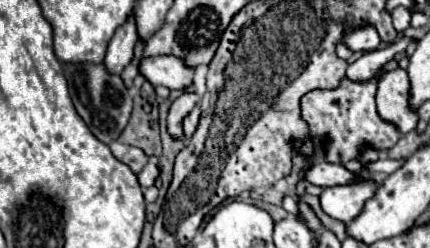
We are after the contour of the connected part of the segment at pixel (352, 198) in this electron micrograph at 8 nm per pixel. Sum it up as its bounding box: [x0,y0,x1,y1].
[321,174,379,222]

